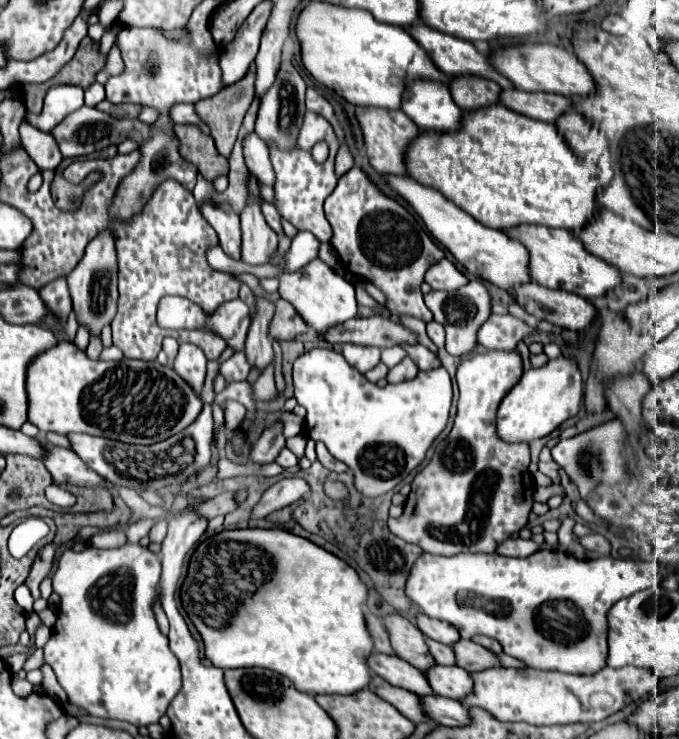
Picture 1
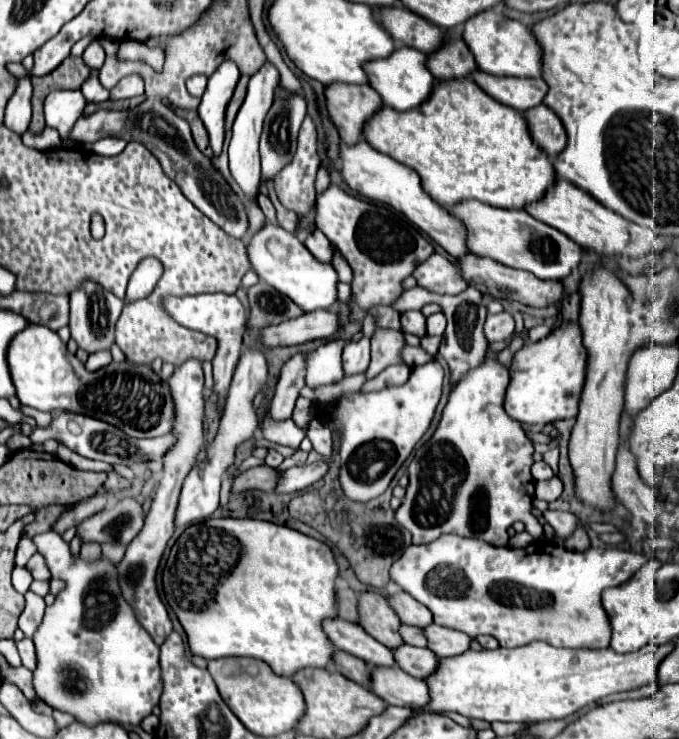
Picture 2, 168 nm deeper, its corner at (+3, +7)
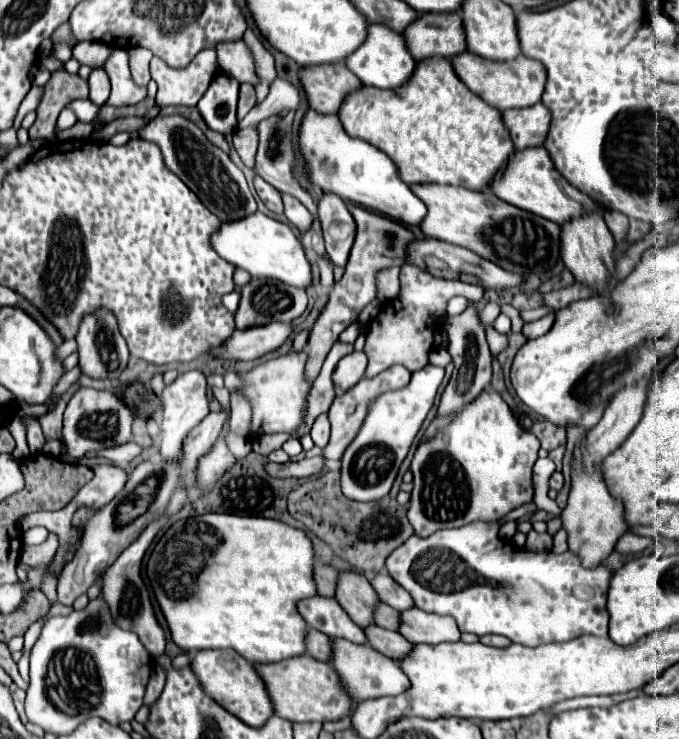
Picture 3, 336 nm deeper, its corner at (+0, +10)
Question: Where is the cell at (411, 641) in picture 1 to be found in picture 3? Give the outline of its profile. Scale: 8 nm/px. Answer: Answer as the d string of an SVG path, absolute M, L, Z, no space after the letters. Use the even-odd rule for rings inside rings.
M344 573L344 577L340 577L340 593L336 593L336 601L362 629L376 625L374 611L380 603L380 597L364 575Z

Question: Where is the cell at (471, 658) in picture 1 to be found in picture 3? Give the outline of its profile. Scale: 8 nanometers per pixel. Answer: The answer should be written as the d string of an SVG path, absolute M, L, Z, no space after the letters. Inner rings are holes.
M418 607L402 613L400 633L408 637L412 643L450 643L460 641L460 629L452 617L440 617L434 613L426 613Z

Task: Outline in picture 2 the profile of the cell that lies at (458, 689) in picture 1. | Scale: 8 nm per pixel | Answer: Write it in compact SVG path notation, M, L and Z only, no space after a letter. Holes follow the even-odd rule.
M403 644L401 648L393 648L393 654L397 656L397 666L419 680L427 678L437 668L439 662L439 658L433 656L429 648L417 648L409 644Z

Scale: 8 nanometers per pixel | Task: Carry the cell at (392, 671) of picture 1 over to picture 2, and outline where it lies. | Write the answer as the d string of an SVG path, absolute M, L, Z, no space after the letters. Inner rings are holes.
M329 618L321 622L323 632L329 636L331 644L343 652L349 652L367 664L375 666L393 666L395 658L393 652L371 638L361 626L355 622L347 622L343 618Z

